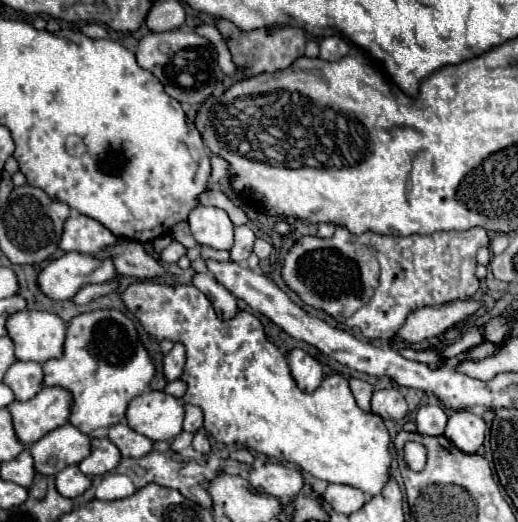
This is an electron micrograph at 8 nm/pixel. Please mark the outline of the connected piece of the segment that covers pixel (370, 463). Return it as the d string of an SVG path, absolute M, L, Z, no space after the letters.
M135 281L121 291L123 305L137 317L143 329L153 339L169 339L183 343L187 349L187 361L181 381L187 383L183 401L199 405L203 409L203 427L219 443L239 443L247 449L275 457L277 461L289 461L309 471L313 477L327 483L343 483L361 489L367 495L377 495L389 479L389 433L383 419L375 413L363 413L347 385L343 375L329 375L313 391L299 391L295 385L285 355L271 343L263 331L263 323L249 311L237 311L229 321L219 319L215 307L193 285L165 285L159 281Z

